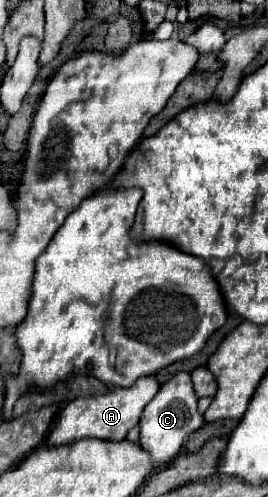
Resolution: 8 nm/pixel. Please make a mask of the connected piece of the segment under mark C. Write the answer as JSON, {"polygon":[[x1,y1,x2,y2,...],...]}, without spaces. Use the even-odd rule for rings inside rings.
{"polygon":[[187,372,175,374,169,382,161,386,157,396,145,406,141,414,141,440,139,444,153,456,155,466,169,464,181,450,185,436,197,432,205,424,203,416,197,410,197,394,193,392,193,382]]}

